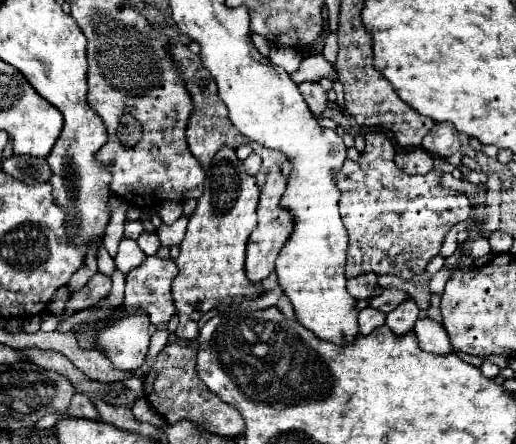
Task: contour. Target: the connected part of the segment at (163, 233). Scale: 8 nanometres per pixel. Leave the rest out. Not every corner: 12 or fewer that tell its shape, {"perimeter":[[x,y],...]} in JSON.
{"perimeter":[[180,216],[172,226],[162,224],[158,238],[162,246],[184,240],[188,216]]}

